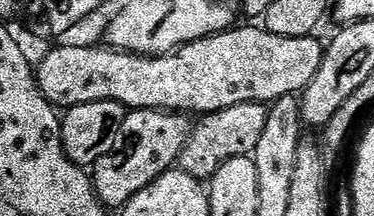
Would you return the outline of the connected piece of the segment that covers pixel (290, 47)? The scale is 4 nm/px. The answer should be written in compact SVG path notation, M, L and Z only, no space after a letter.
M231 26L229 29L221 31L219 35L209 35L203 39L197 39L191 43L184 43L177 47L175 51L169 51L166 55L133 55L131 51L120 51L109 45L102 47L54 47L39 63L36 63L36 78L38 88L44 93L46 100L54 104L58 109L69 109L81 103L91 103L92 101L116 101L120 106L130 111L172 111L175 113L191 113L198 111L199 116L210 115L220 109L232 109L232 105L244 105L245 103L265 103L267 105L275 103L280 97L285 95L297 96L306 90L306 86L316 77L316 69L320 69L322 52L324 50L323 40L318 40L314 35L304 37L280 37L276 33L268 33L265 26L258 27L238 27Z

